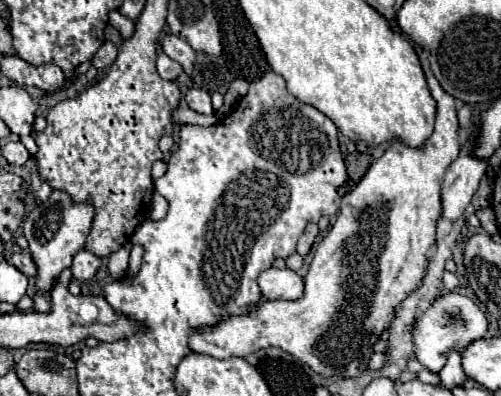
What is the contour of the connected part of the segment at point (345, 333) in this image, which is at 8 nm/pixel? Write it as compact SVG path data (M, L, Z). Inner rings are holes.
M416 47L432 97L438 103L434 133L422 149L410 149L396 139L390 149L370 165L362 181L342 197L340 215L330 233L318 245L308 273L304 277L304 295L296 301L264 301L252 313L222 319L216 325L206 325L190 333L188 347L196 353L206 353L216 359L246 357L258 349L276 345L290 353L300 363L314 369L318 375L342 375L352 379L368 369L368 359L374 353L374 345L382 331L386 331L396 315L398 305L416 291L428 269L428 251L436 243L436 221L442 215L442 181L446 169L460 153L458 143L458 119L454 99L440 87L428 67L428 59L420 47Z

